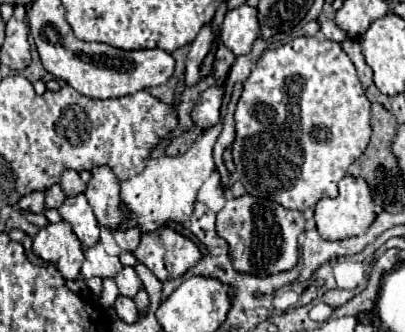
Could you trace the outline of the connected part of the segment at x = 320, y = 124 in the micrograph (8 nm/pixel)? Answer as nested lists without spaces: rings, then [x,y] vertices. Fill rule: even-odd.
[[[301,36],[295,38],[275,50],[267,50],[255,64],[255,68],[251,70],[251,76],[245,80],[243,84],[243,94],[237,102],[235,108],[235,120],[237,120],[237,138],[233,142],[233,160],[237,166],[237,180],[245,186],[247,194],[257,196],[257,198],[269,198],[279,202],[285,208],[295,208],[295,210],[305,210],[305,208],[313,208],[321,198],[335,198],[337,192],[337,182],[347,174],[347,168],[365,152],[369,138],[371,138],[371,102],[365,96],[365,90],[357,78],[355,66],[351,62],[351,58],[345,54],[345,50],[327,38],[319,38],[319,36]]]

